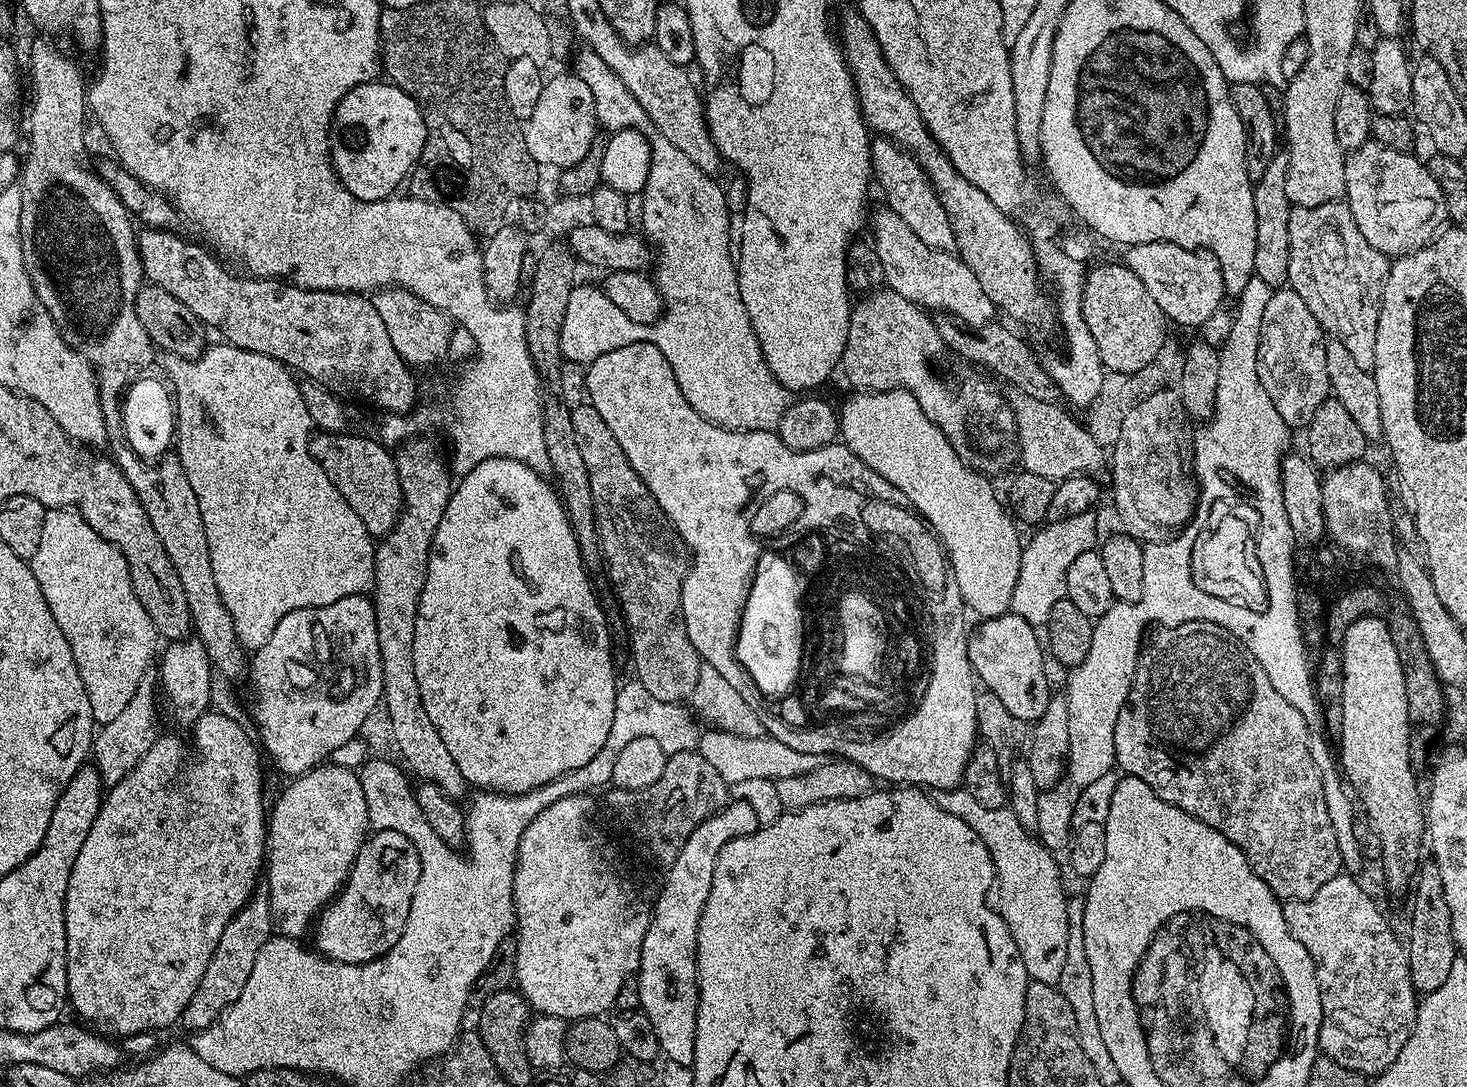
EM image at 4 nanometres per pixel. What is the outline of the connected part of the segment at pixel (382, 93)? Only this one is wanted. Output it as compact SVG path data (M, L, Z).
M391 82L360 84L352 93L341 98L332 115L332 131L328 137L328 149L332 151L332 164L338 178L354 198L362 202L378 202L389 199L396 187L403 185L412 175L413 168L421 163L430 141L426 122L420 108L397 84Z

